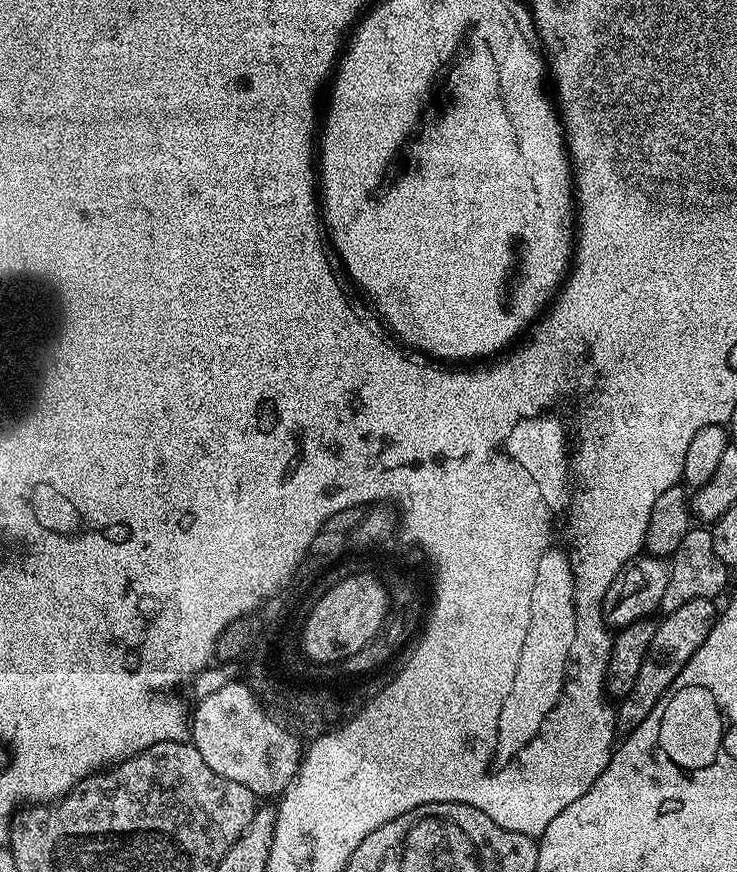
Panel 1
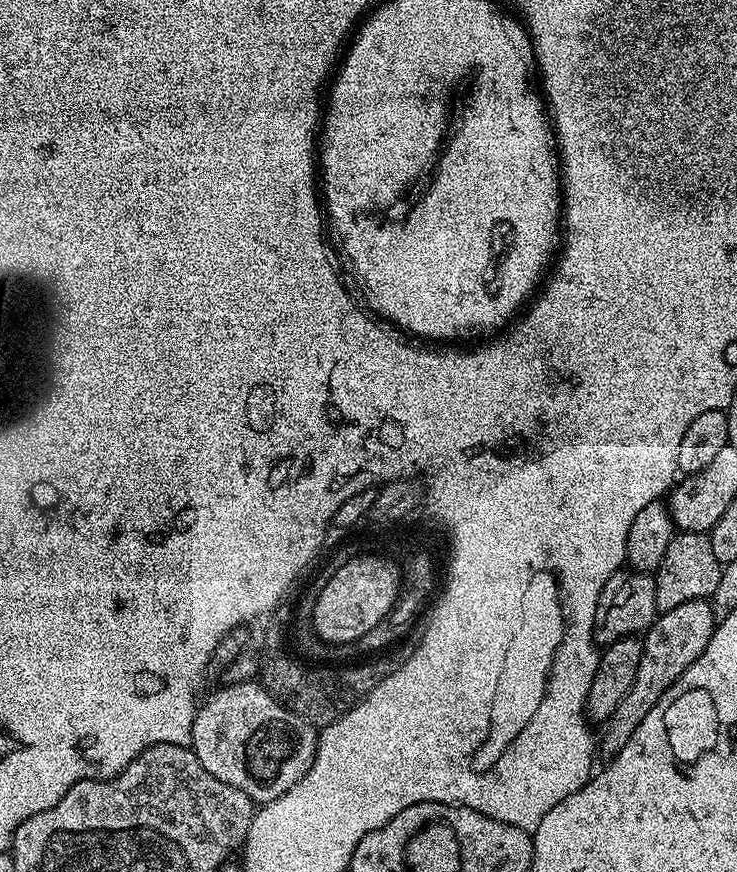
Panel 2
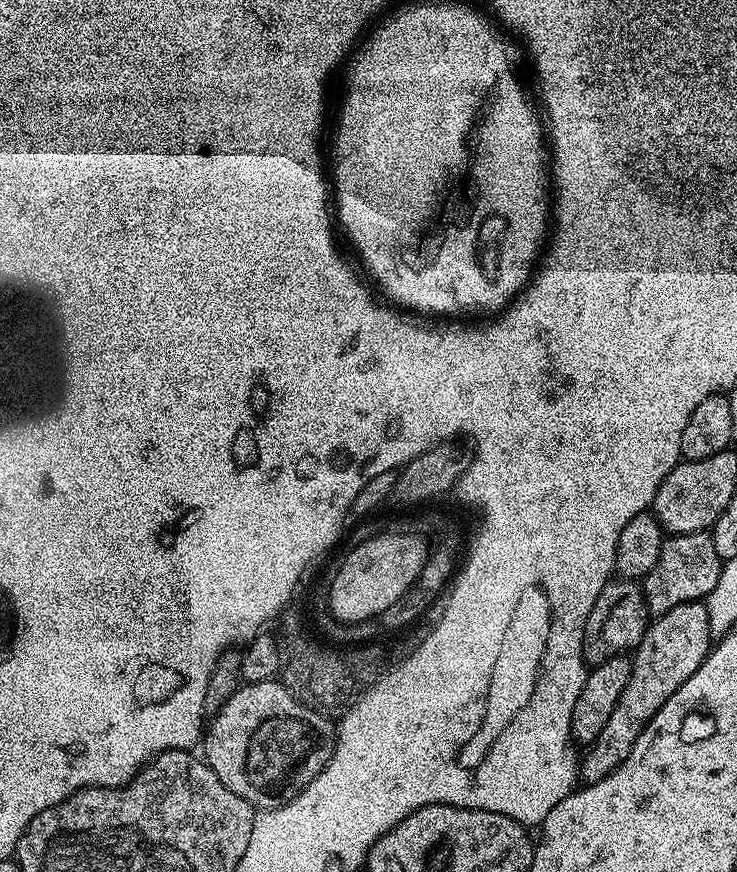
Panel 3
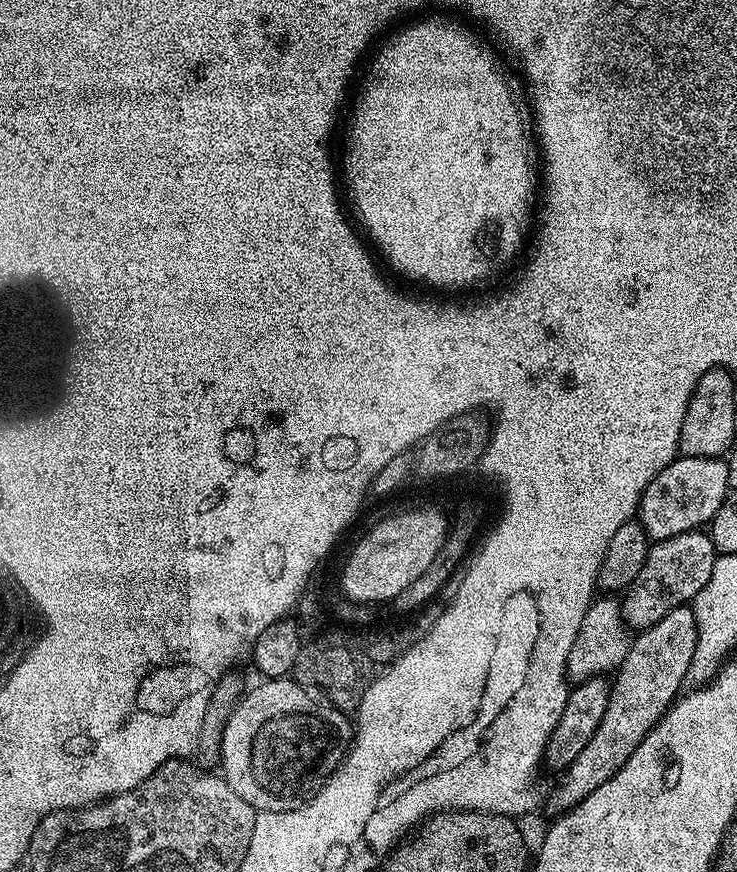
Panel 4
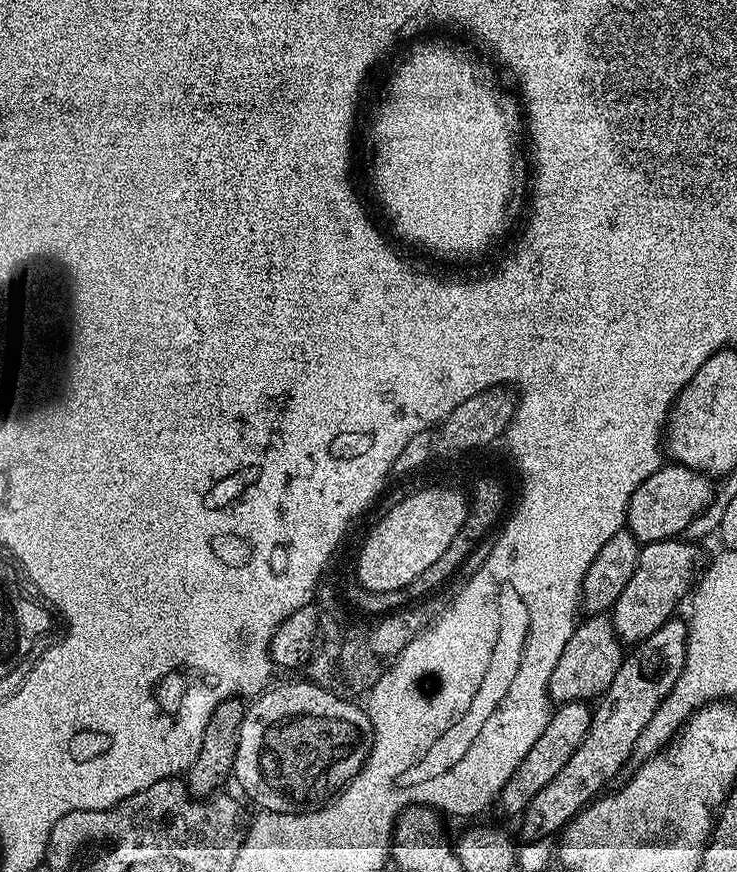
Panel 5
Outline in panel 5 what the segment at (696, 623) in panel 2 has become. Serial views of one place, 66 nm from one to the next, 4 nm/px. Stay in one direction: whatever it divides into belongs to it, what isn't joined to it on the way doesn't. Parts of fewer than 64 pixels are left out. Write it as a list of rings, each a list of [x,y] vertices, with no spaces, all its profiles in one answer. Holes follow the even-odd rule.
[[[673,618],[625,655],[618,674],[614,674],[614,682],[610,682],[604,695],[599,697],[597,704],[600,705],[592,708],[592,721],[586,730],[586,738],[582,738],[582,746],[574,750],[570,762],[566,762],[566,766],[562,766],[562,770],[558,770],[558,774],[554,774],[554,778],[550,778],[550,782],[546,782],[546,786],[542,786],[542,790],[538,790],[538,794],[534,794],[532,801],[524,807],[525,841],[559,833],[580,809],[613,783],[611,780],[623,770],[624,763],[633,759],[642,730],[646,730],[650,718],[670,690],[674,690],[674,682],[678,682],[686,658],[687,641],[687,623]]]

